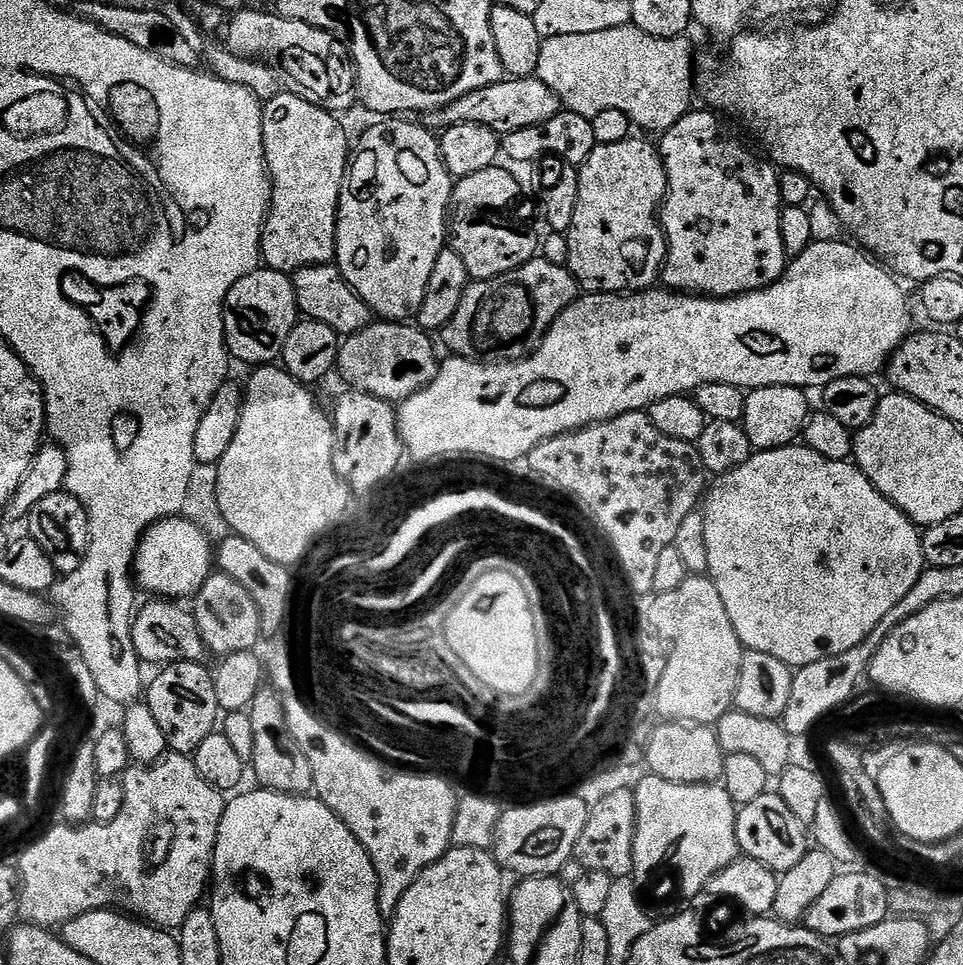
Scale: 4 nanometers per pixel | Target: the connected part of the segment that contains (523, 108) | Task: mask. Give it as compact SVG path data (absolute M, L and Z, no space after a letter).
M535 75L526 78L513 76L500 80L497 84L482 86L482 90L462 94L462 98L450 102L445 108L427 113L426 124L432 130L443 130L459 124L477 124L507 134L514 130L526 130L526 126L550 122L550 118L557 116L561 110L558 94L554 94L554 90L546 86L546 82L542 82Z

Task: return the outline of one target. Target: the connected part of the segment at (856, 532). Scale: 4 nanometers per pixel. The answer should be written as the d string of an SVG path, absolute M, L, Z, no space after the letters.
M807 446L766 448L753 451L752 457L750 457L746 463L742 466L738 466L734 470L730 470L726 475L719 477L715 483L716 485L714 485L713 488L711 485L710 491L707 493L706 499L702 504L704 521L706 522L706 554L708 555L708 570L706 575L709 580L714 582L718 594L722 594L722 606L726 606L726 614L730 614L730 622L734 626L740 643L744 645L745 649L753 652L761 652L762 654L770 654L770 658L778 658L778 662L782 662L787 668L795 670L802 666L810 666L810 662L822 662L822 658L834 658L834 654L846 654L846 650L854 650L854 646L858 646L863 642L863 640L872 633L874 626L878 626L878 622L882 622L883 616L889 612L900 599L906 598L906 594L914 587L914 582L918 582L918 578L924 573L926 565L924 563L924 555L922 554L922 542L920 541L922 535L921 529L912 523L912 519L910 519L903 510L889 502L888 499L865 478L863 472L856 467L855 463L847 460L822 458L822 454L818 454L814 449Z

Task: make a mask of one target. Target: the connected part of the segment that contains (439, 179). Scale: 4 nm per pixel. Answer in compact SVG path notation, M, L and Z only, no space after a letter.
M384 118L373 128L364 132L360 145L355 145L354 159L344 177L342 194L340 195L340 209L336 223L336 259L334 261L346 282L356 291L358 298L366 302L373 317L384 322L408 322L419 313L422 302L426 298L426 286L430 286L430 274L434 274L434 262L438 262L438 254L446 247L446 229L450 224L450 205L452 203L452 189L454 177L448 172L444 159L440 153L440 142L435 131L429 130L423 123L411 124L408 118Z

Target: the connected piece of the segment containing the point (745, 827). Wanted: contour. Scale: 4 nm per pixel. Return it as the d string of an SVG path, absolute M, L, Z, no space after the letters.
M769 790L764 795L754 798L754 802L743 805L736 813L736 837L741 853L749 860L762 862L772 872L783 874L790 870L810 850L810 832L782 802L775 791Z

